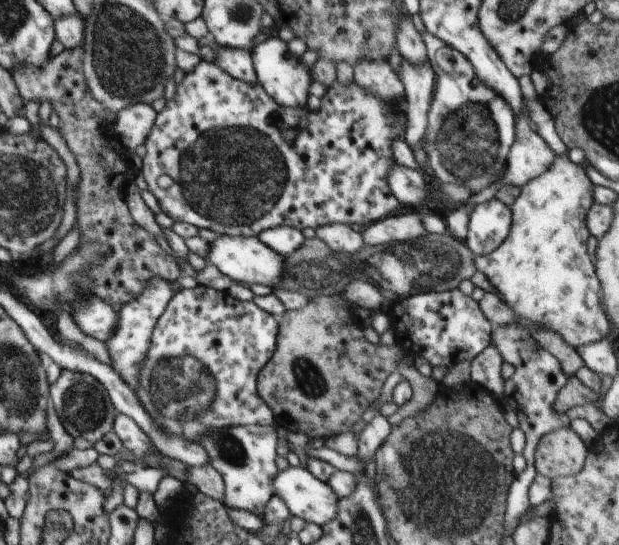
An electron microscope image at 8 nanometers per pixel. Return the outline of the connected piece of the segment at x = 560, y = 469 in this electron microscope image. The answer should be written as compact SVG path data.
M571 428L549 432L538 443L535 452L535 467L553 481L558 477L578 474L585 465L589 448Z

